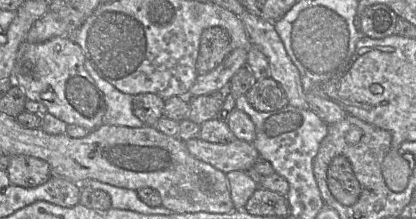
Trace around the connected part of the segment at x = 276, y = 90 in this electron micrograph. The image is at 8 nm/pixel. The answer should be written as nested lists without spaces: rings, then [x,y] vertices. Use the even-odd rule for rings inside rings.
[[[270,77],[256,80],[245,96],[251,106],[261,112],[274,111],[289,105],[282,87]]]

